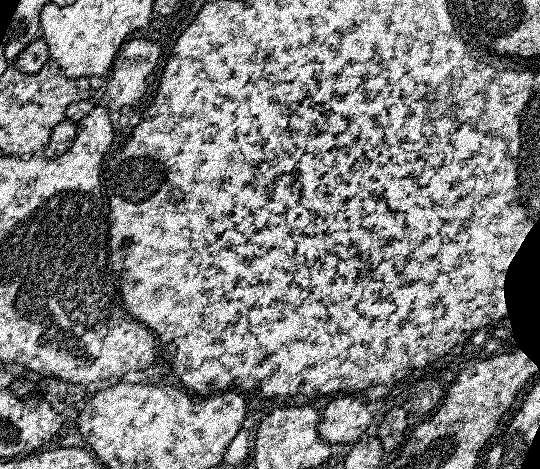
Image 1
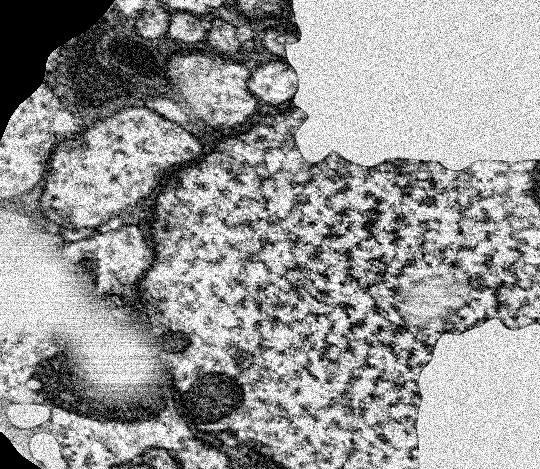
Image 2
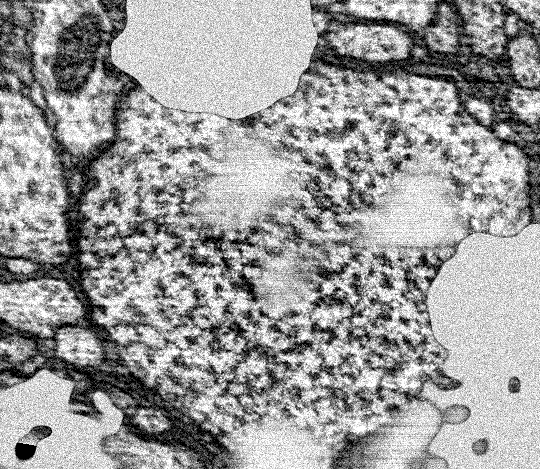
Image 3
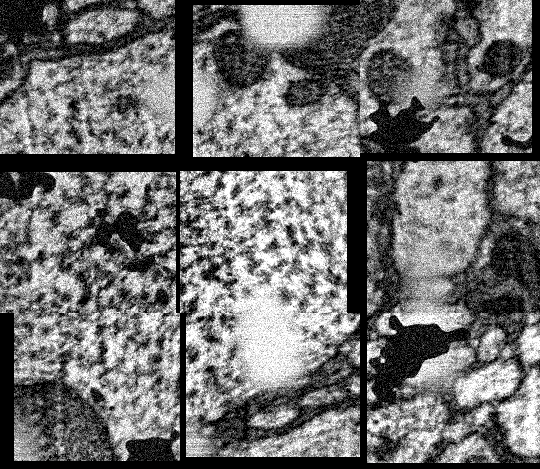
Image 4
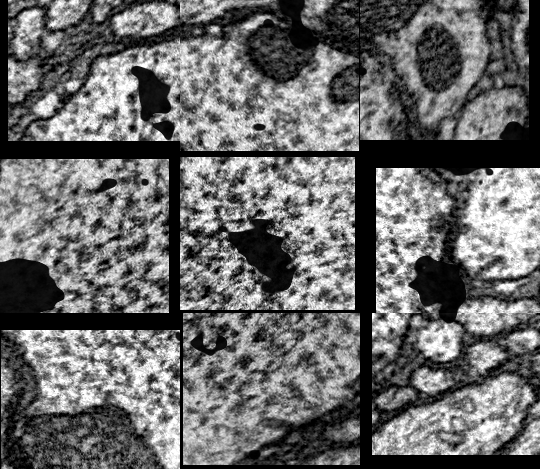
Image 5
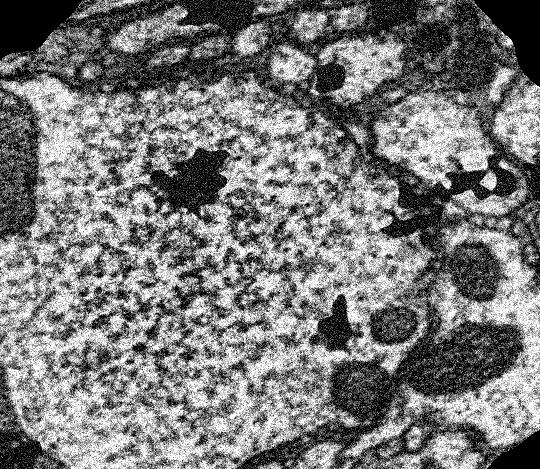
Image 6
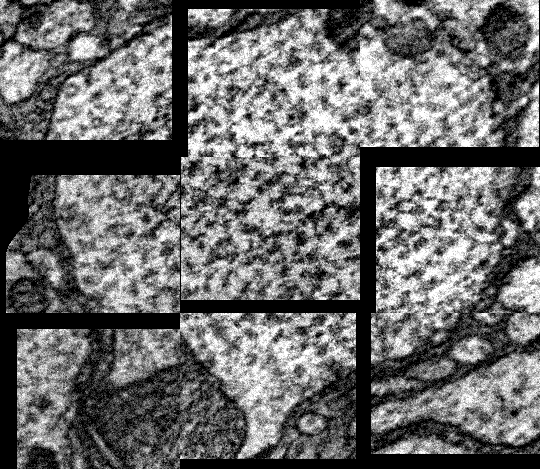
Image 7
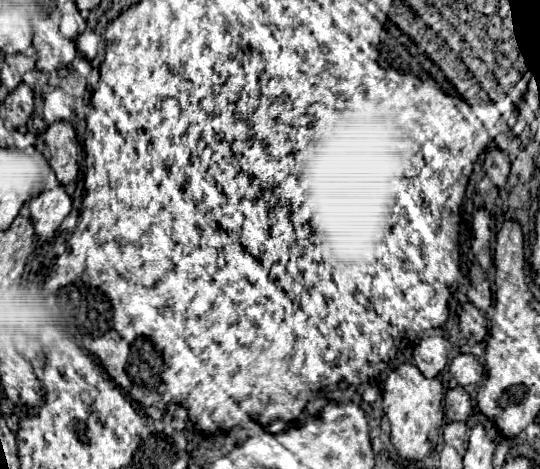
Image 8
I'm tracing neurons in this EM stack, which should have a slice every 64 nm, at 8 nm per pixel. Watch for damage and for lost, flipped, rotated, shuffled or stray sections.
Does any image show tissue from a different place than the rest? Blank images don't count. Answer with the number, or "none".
none

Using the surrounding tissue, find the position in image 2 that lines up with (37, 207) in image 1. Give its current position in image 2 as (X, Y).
(117, 418)

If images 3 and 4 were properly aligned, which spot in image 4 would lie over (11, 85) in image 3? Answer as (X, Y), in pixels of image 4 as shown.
(450, 107)

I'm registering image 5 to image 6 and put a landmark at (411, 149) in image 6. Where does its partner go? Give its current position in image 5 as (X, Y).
(483, 232)

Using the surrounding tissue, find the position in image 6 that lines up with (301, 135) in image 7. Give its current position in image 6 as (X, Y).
(257, 331)

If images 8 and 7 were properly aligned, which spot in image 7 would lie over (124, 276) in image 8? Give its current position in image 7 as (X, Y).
(332, 57)

